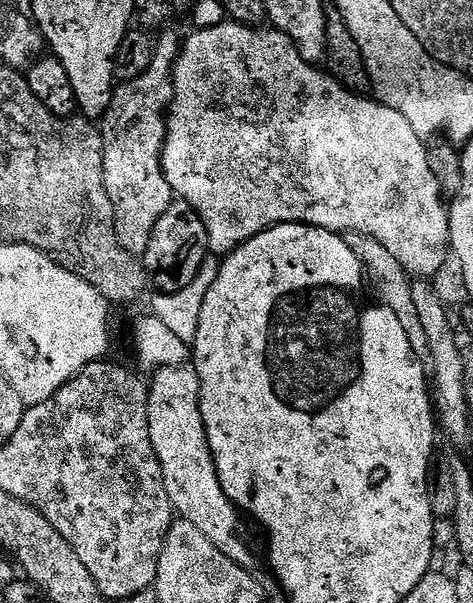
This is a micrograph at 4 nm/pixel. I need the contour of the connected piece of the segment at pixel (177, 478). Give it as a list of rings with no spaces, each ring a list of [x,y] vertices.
[[[181,366],[179,368],[161,368],[150,380],[148,388],[148,421],[150,422],[150,442],[154,446],[154,454],[162,466],[166,494],[170,498],[173,509],[178,513],[179,519],[189,520],[226,558],[230,558],[238,566],[249,570],[255,569],[256,560],[244,541],[244,532],[240,529],[241,513],[226,493],[222,490],[222,482],[218,478],[218,470],[214,466],[214,458],[210,450],[210,442],[206,438],[206,426],[202,422],[200,409],[200,383],[195,367]]]

